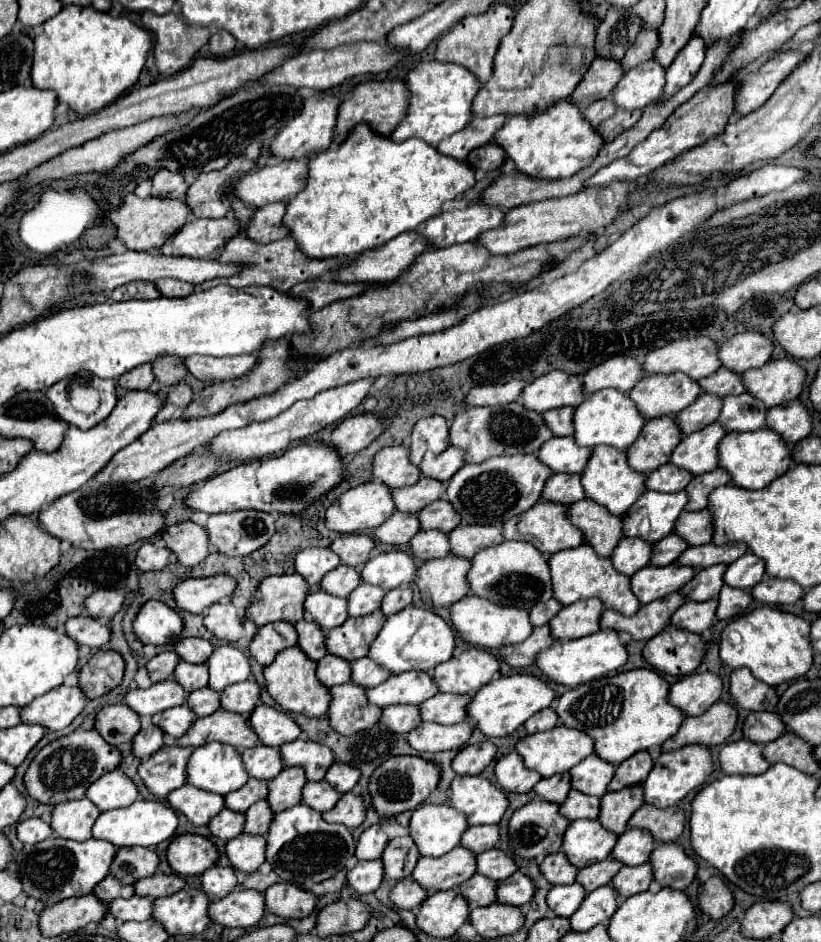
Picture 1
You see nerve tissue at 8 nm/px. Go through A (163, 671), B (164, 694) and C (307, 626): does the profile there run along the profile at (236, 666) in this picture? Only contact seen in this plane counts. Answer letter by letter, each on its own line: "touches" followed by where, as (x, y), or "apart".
A: apart
B: apart
C: apart

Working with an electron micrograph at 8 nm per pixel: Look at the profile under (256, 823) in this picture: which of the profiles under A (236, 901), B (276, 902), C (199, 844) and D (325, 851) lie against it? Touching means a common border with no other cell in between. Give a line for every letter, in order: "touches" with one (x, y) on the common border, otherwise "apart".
A: apart
B: apart
C: apart
D: touches (270, 824)

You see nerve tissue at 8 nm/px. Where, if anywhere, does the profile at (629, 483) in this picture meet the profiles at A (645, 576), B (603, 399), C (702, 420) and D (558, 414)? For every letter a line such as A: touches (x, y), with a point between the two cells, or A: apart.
A: apart
B: touches (610, 445)
C: apart
D: apart

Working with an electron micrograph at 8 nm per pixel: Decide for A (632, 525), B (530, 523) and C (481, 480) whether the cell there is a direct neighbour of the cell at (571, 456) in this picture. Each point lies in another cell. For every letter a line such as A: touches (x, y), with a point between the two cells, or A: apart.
A: apart
B: apart
C: touches (544, 464)

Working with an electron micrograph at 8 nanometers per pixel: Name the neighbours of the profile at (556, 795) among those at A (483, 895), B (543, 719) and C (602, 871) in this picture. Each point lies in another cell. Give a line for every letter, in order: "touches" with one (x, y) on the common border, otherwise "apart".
A: apart
B: apart
C: apart

